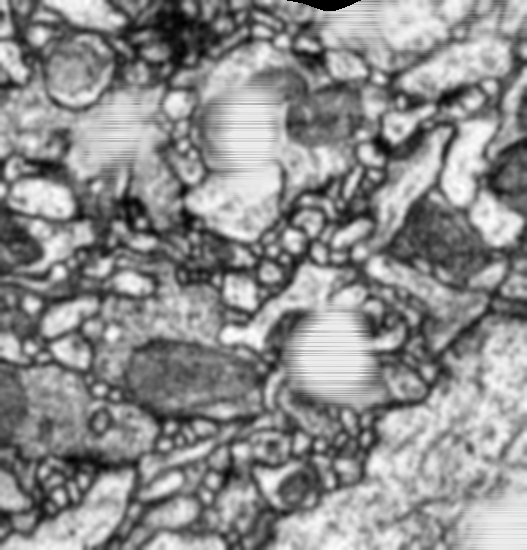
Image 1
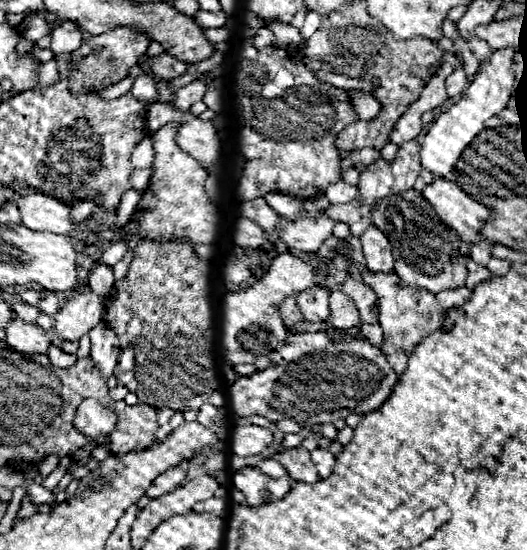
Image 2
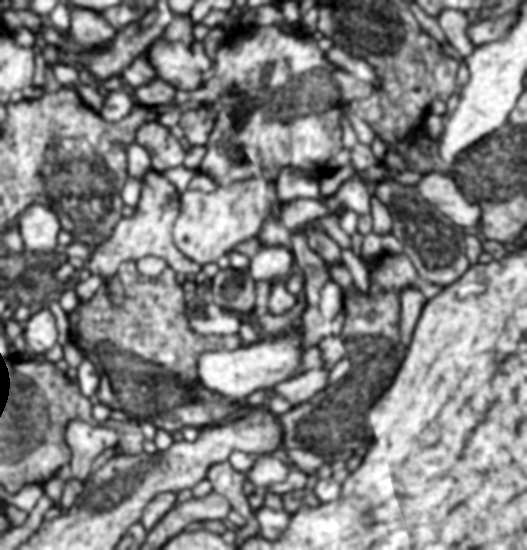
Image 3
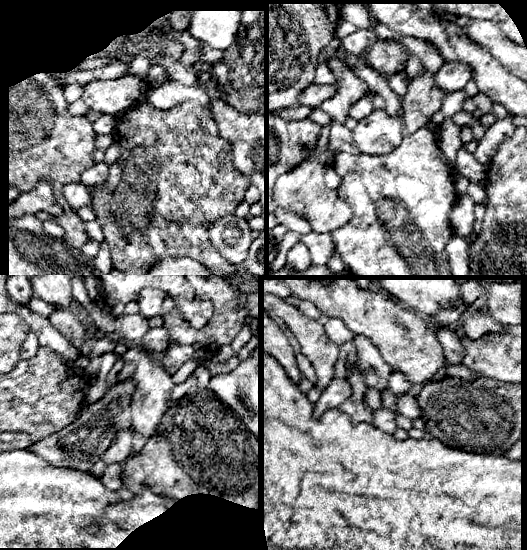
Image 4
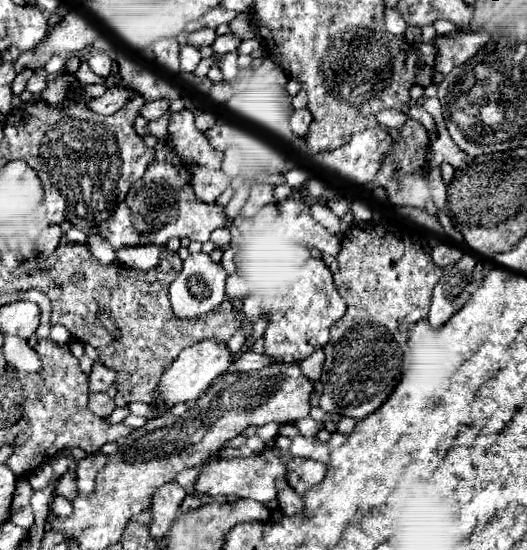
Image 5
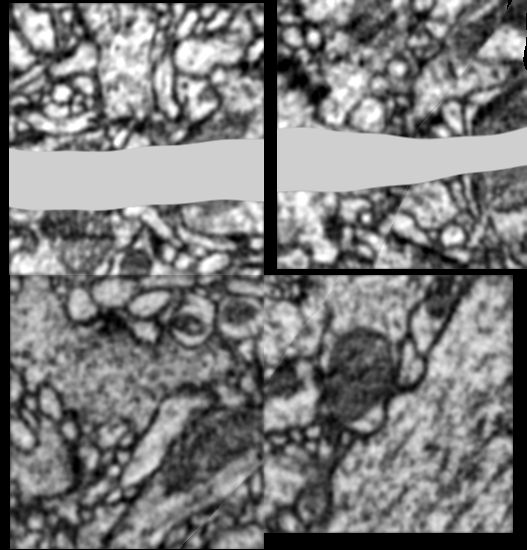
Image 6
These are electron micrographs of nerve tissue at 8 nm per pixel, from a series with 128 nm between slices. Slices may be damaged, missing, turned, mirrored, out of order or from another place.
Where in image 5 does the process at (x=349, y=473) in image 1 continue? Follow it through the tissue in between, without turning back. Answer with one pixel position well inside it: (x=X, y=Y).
(x=301, y=447)

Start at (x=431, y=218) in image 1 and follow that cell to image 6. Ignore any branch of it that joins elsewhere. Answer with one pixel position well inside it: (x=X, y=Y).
(x=426, y=323)

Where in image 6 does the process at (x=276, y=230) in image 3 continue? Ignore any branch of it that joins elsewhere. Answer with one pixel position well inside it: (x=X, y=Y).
(x=213, y=265)

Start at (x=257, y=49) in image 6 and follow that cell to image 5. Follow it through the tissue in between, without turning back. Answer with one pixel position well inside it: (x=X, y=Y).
(x=270, y=71)

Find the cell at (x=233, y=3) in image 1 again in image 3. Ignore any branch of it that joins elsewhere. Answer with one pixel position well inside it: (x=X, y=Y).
(x=361, y=12)

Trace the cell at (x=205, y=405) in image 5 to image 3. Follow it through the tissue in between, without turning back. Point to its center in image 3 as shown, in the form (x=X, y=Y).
(x=79, y=549)

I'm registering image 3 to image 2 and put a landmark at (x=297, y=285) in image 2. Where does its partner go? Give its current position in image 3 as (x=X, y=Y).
(x=316, y=273)

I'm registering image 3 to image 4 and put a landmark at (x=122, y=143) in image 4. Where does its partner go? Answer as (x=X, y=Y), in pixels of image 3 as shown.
(x=78, y=351)

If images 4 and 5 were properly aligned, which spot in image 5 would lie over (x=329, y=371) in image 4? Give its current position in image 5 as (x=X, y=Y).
(x=257, y=476)

